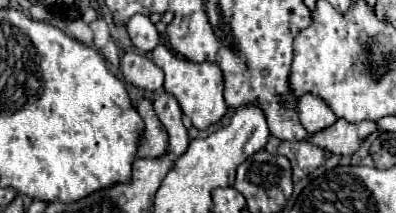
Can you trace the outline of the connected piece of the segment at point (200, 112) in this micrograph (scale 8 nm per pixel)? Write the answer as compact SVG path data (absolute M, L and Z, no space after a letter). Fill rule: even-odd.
M159 44L151 54L153 62L165 72L165 90L177 98L183 114L191 118L195 128L205 130L209 124L215 124L225 116L227 106L223 100L223 74L217 64L189 62L187 58L181 58L165 44Z

